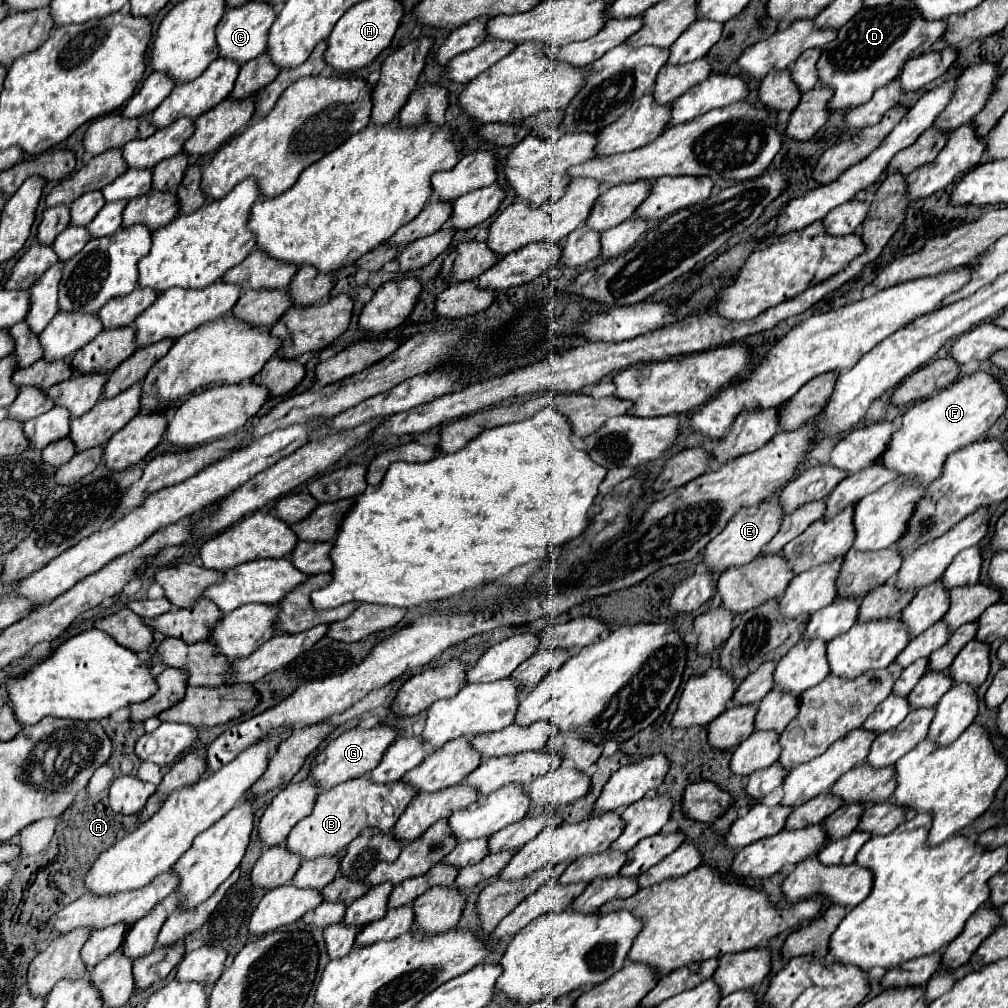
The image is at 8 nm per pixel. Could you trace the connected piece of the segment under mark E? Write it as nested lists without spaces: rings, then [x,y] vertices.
[[[766,499],[766,501],[762,501],[750,509],[740,509],[728,521],[726,529],[708,543],[706,555],[704,555],[704,567],[708,571],[722,573],[728,567],[740,567],[740,565],[750,563],[754,557],[758,557],[758,553],[762,553],[762,549],[778,533],[780,525],[782,525],[782,517],[784,517],[784,511],[776,499]]]

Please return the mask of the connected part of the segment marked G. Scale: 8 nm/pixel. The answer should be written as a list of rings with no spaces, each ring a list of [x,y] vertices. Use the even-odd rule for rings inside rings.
[[[376,725],[370,729],[350,729],[346,733],[342,733],[340,737],[336,737],[334,741],[330,741],[330,745],[316,755],[314,763],[312,763],[312,779],[316,781],[316,785],[320,785],[320,789],[330,789],[334,787],[334,783],[338,785],[340,781],[348,781],[354,777],[360,777],[364,773],[370,773],[370,769],[374,769],[380,761],[382,755],[386,753],[386,749],[390,747],[390,743],[400,735],[400,729],[388,727],[388,725]]]

